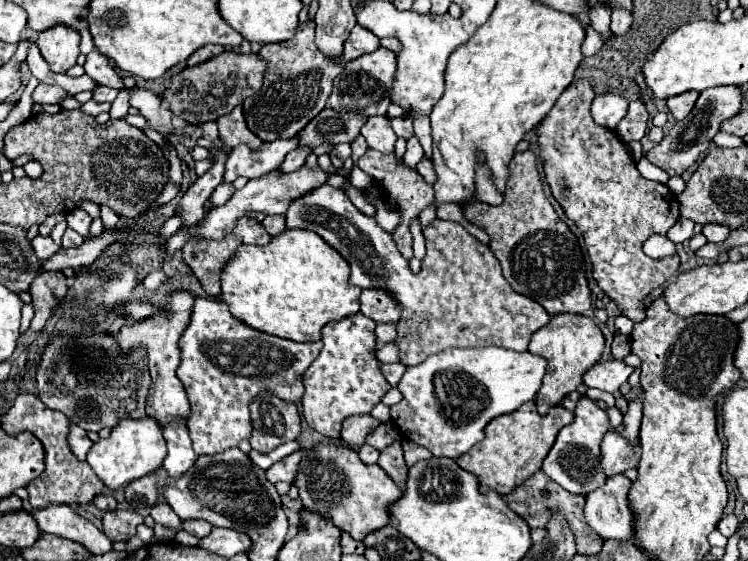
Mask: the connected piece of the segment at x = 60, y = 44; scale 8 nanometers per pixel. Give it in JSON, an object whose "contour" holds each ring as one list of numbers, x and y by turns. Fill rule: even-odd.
{"contour":[[66,26,42,32,36,44,52,72,66,72,76,64,80,54,80,34]]}

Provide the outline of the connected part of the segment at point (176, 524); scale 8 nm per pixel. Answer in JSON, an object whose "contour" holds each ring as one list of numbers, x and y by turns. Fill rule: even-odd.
{"contour":[[158,502,158,504,152,508,150,516,154,518,154,522,160,522,160,524,164,524,164,526,168,526,168,528,174,528,174,530,182,530,182,528,180,528,180,518,178,518,178,516,174,514,174,510,172,510,168,504,164,504,164,502]]}

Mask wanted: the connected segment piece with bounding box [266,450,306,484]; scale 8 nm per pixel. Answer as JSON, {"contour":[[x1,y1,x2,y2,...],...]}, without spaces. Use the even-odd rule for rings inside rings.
{"contour":[[306,450,292,452,290,456,278,460,276,464,272,464,272,466,266,470,266,478,268,478,272,484,276,484,276,482,294,482,294,472,298,470,300,456,306,456]]}

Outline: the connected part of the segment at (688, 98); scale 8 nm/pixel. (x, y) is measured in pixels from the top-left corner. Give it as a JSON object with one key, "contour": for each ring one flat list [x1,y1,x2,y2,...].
{"contour":[[686,92,682,96,674,96,674,100,666,100,674,120,684,120,690,114,690,110,694,108,696,98,698,98,698,92]]}

